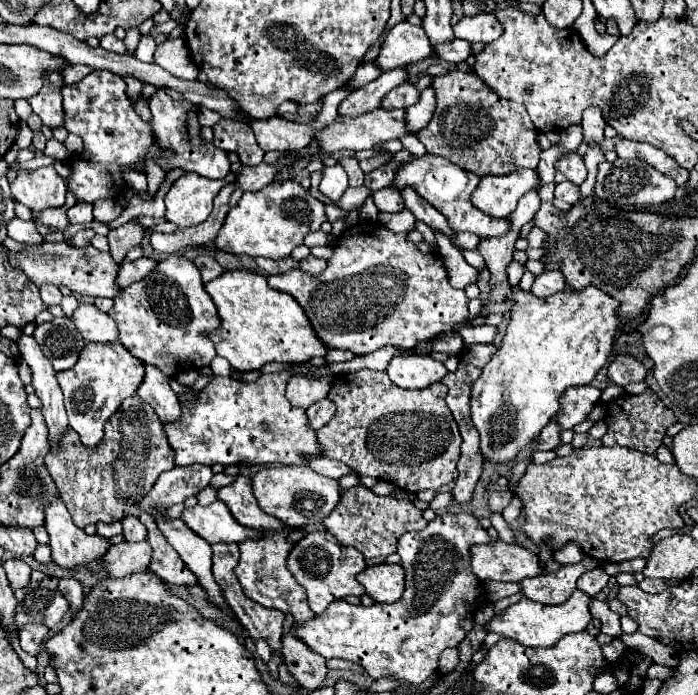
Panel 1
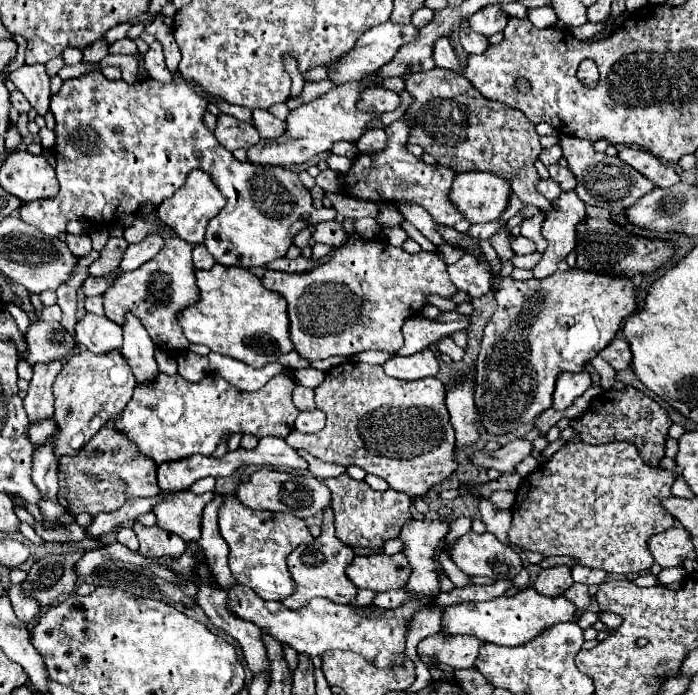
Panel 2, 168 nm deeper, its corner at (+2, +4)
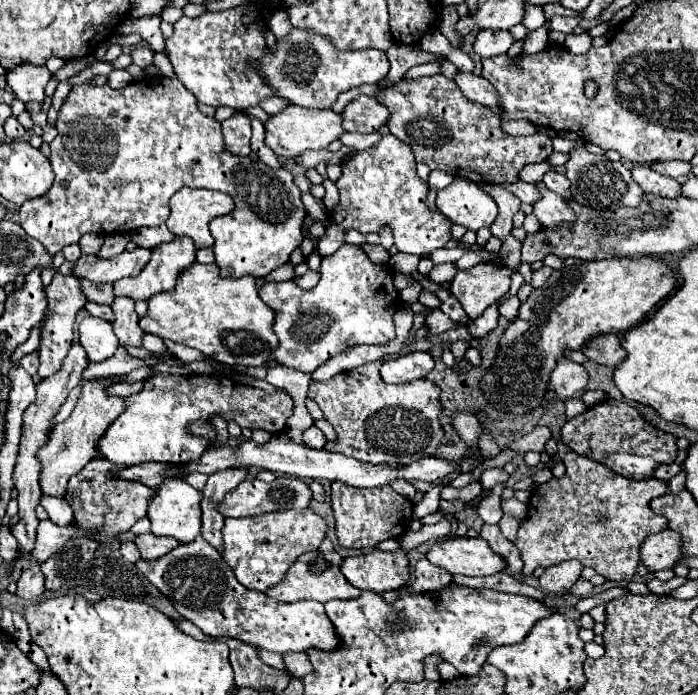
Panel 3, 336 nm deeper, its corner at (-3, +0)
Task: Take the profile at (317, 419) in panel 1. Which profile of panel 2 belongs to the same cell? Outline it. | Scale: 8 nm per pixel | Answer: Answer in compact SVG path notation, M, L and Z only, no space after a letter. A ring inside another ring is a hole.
M301 412L295 420L295 430L305 432L305 434L315 434L319 430L323 430L325 426L325 416L323 412Z

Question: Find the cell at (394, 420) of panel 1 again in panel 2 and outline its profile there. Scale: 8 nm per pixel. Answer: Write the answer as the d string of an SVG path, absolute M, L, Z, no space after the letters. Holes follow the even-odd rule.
M347 360L325 372L325 380L315 388L315 402L317 408L327 416L325 430L319 434L287 434L285 442L295 450L305 448L309 454L323 462L335 462L341 466L357 464L365 472L385 478L391 488L407 492L411 498L427 494L429 488L443 482L457 468L453 458L455 432L445 408L445 386L437 378L405 382L389 378L381 366Z

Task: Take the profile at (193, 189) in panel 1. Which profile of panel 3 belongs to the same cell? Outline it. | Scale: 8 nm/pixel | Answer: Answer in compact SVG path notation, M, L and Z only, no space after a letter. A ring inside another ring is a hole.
M182 188L170 198L170 216L166 220L166 226L176 236L192 238L196 248L208 248L214 244L208 222L216 216L230 214L232 210L234 202L228 194Z

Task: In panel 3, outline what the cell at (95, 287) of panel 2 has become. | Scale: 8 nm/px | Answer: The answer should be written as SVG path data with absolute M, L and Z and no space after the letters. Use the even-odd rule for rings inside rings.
M58 252L54 256L54 280L52 284L48 286L46 294L48 294L48 314L50 318L46 320L46 324L42 326L42 342L40 342L40 348L38 348L38 356L40 356L40 368L38 368L38 376L40 378L48 378L48 376L54 376L58 370L60 370L60 364L62 360L66 358L70 346L72 346L72 328L74 328L74 320L76 320L76 314L78 310L88 302L84 300L84 292L80 288L80 280L74 278L74 276L62 276L58 272L60 264L64 262L64 254Z

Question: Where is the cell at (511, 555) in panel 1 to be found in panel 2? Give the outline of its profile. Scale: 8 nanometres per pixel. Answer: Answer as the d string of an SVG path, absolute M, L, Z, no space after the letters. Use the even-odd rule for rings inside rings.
M467 532L455 540L449 550L451 560L469 576L489 576L493 580L515 578L521 572L521 558L511 548L501 544L489 532Z

